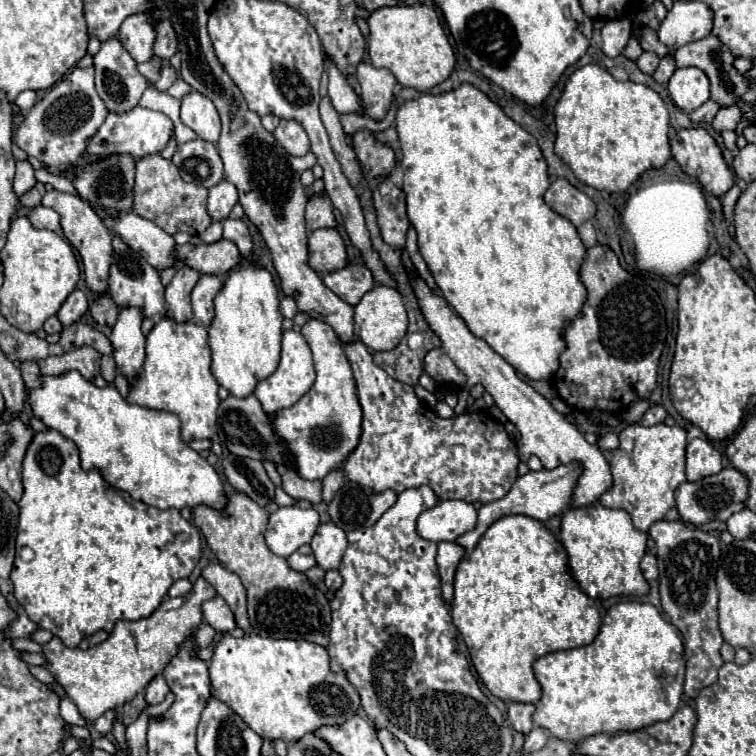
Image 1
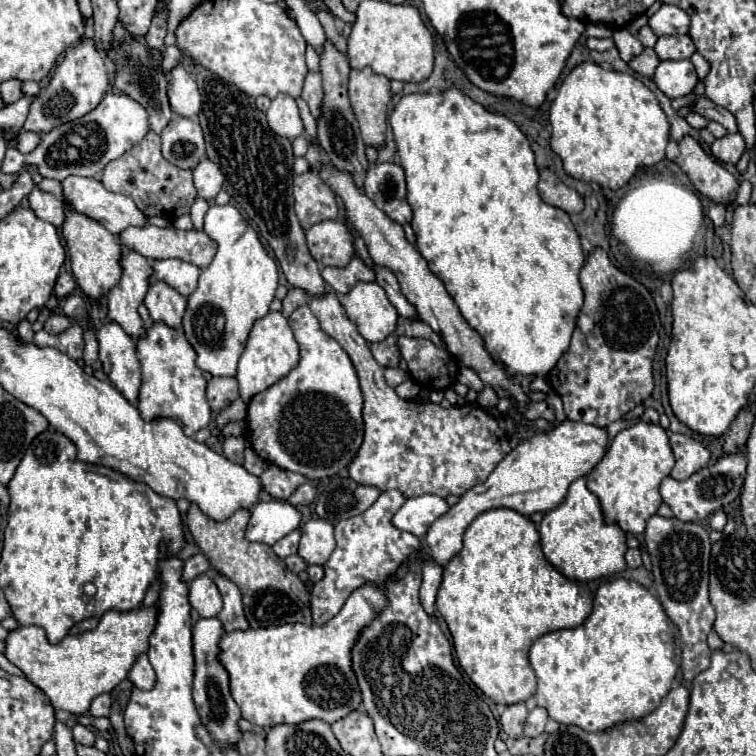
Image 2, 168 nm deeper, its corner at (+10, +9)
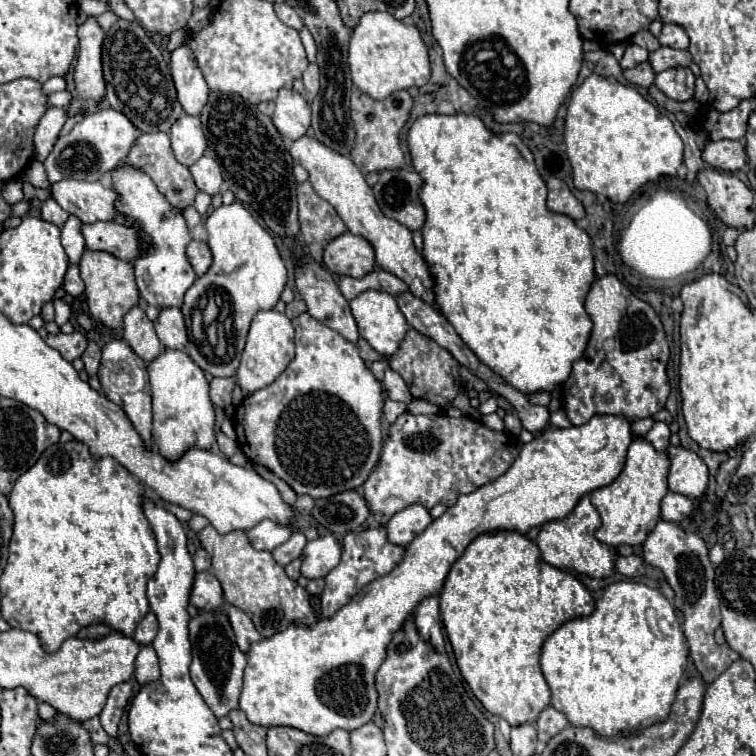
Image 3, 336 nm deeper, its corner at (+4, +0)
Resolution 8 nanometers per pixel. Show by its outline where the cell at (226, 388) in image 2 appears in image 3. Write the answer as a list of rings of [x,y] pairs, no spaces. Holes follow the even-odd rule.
[[[214,377],[210,381],[210,399],[216,407],[226,407],[232,403],[232,389],[234,379],[232,377]]]

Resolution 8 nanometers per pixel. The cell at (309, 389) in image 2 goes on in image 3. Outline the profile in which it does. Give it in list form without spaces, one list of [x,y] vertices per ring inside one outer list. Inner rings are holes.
[[[308,313],[294,317],[292,325],[296,329],[296,357],[274,383],[244,397],[234,411],[232,425],[238,435],[238,445],[250,461],[268,467],[298,495],[320,499],[358,489],[380,461],[384,385],[366,367],[356,345],[338,331]]]

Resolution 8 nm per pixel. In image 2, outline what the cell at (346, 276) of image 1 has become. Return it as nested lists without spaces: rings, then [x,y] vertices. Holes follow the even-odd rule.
[[[352,258],[350,264],[346,268],[322,268],[322,278],[324,282],[338,294],[346,294],[356,282],[372,282],[374,280],[374,272],[364,266],[364,262],[360,258]]]

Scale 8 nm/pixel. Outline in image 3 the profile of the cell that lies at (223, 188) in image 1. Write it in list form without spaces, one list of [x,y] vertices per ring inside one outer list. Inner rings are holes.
[[[200,157],[192,167],[190,173],[194,177],[194,183],[200,191],[208,193],[208,195],[216,195],[220,191],[222,185],[222,173],[220,173],[220,165],[212,159],[212,157]]]

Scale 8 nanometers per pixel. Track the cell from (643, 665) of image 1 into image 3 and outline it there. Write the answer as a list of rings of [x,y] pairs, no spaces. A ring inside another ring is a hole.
[[[636,581],[610,583],[596,601],[592,615],[566,621],[546,639],[540,659],[542,673],[552,691],[552,707],[564,711],[572,725],[592,727],[604,737],[642,731],[658,721],[666,721],[686,663],[688,645],[672,603],[658,587]],[[650,615],[656,619],[654,623]]]

